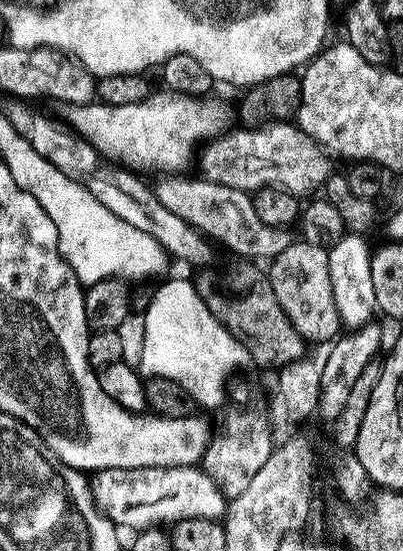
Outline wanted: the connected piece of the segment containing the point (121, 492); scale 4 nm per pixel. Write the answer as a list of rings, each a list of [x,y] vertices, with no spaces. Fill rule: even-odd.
[[[196,465],[190,467],[143,467],[142,469],[102,469],[91,476],[92,499],[97,511],[117,528],[156,529],[159,523],[171,525],[183,519],[219,520],[225,514],[226,497],[212,484],[212,479]]]

